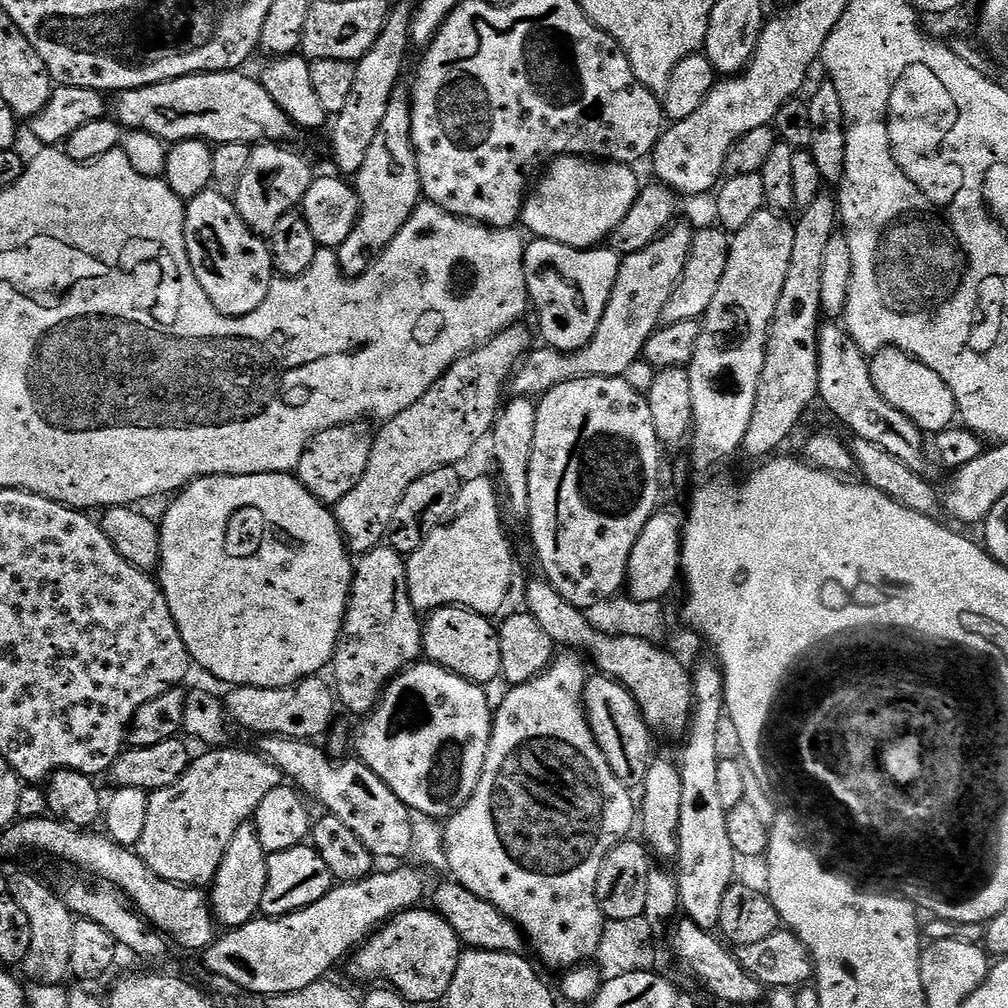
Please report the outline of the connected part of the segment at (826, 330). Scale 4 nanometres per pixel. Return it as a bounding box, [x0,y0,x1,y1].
[819,323,936,478]

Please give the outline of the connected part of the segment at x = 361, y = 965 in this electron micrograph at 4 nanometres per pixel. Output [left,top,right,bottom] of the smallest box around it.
[355,911,462,1004]

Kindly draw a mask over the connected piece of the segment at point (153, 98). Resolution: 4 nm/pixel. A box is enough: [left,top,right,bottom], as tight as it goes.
[114,70,294,146]

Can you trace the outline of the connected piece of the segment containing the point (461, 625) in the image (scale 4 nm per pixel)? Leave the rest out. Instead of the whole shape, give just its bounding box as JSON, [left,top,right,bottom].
[422,606,503,686]

